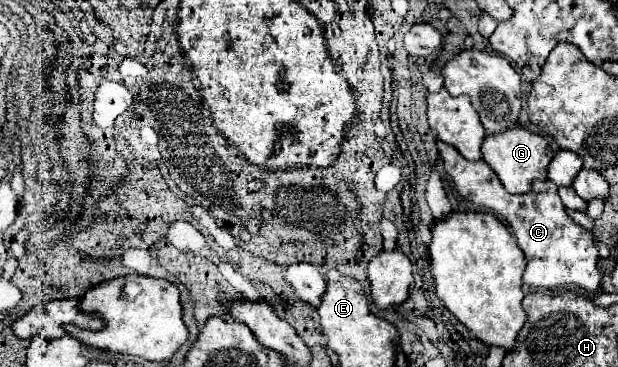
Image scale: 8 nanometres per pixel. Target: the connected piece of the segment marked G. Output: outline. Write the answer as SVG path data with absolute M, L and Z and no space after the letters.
M516 125L508 131L500 131L500 135L486 135L482 143L482 157L510 193L526 193L534 179L546 179L546 169L554 157L554 151L542 135Z

